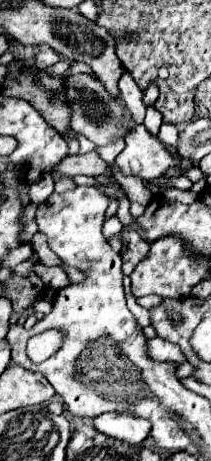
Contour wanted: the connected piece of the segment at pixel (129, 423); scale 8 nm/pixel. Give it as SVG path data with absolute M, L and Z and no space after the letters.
M104 413L100 417L94 417L96 431L120 439L128 445L140 445L150 437L152 425L148 425L146 419L134 417L132 413Z

